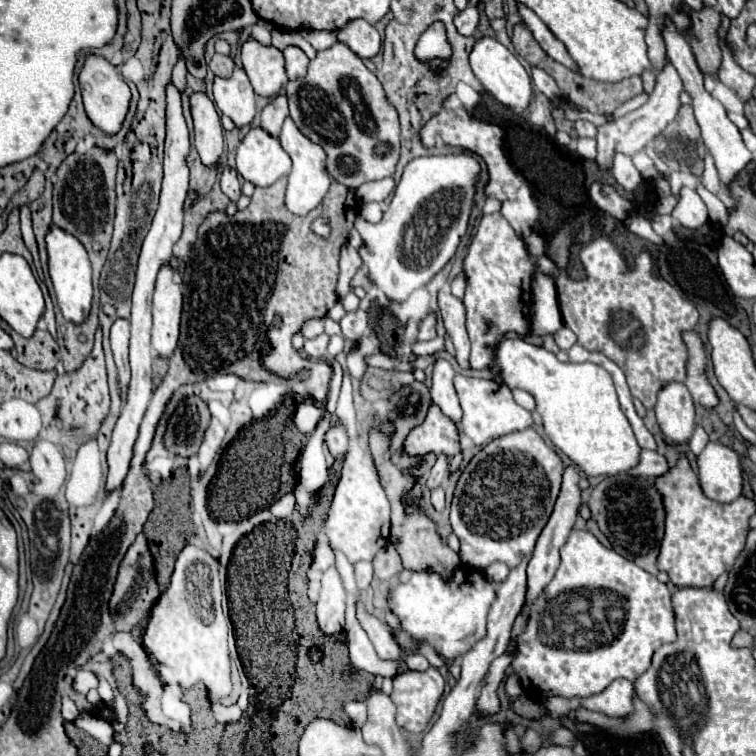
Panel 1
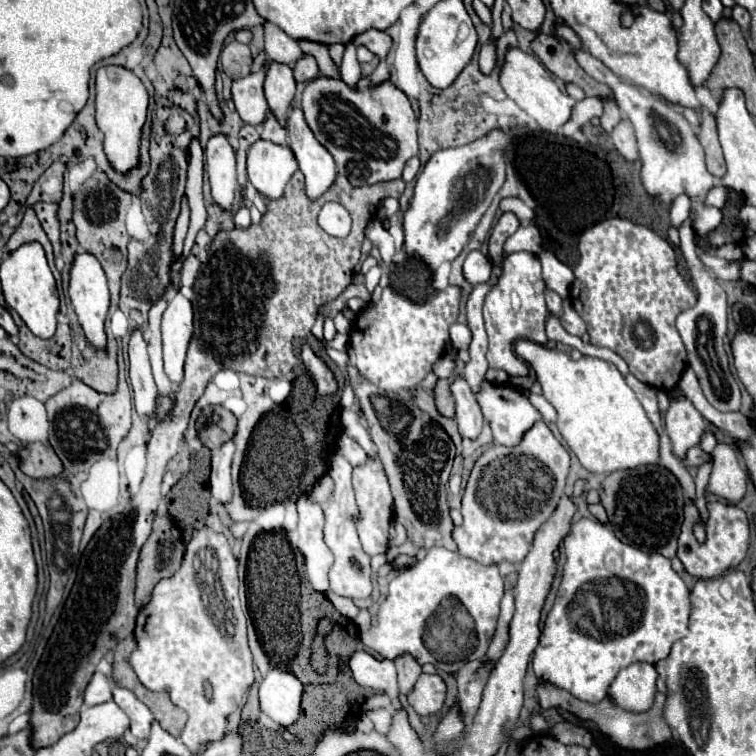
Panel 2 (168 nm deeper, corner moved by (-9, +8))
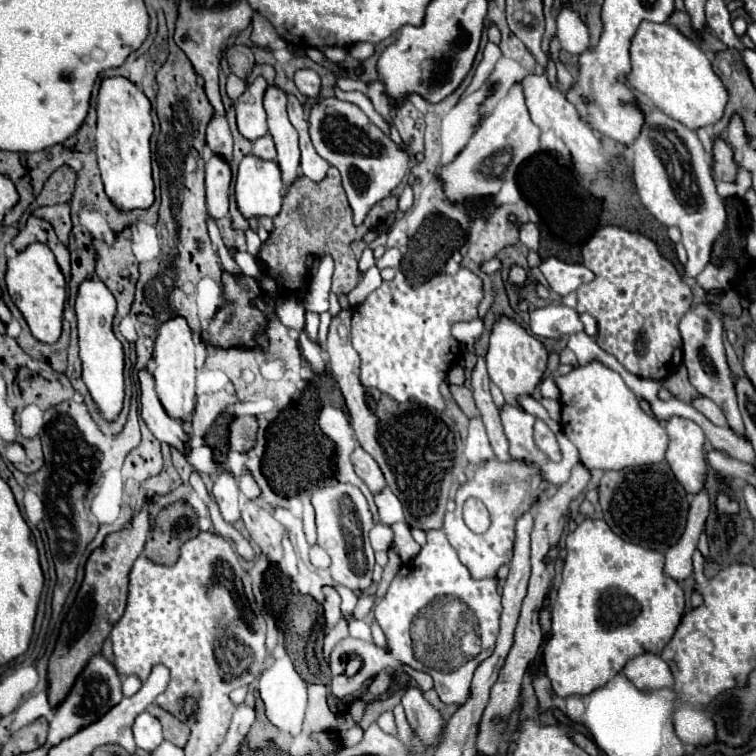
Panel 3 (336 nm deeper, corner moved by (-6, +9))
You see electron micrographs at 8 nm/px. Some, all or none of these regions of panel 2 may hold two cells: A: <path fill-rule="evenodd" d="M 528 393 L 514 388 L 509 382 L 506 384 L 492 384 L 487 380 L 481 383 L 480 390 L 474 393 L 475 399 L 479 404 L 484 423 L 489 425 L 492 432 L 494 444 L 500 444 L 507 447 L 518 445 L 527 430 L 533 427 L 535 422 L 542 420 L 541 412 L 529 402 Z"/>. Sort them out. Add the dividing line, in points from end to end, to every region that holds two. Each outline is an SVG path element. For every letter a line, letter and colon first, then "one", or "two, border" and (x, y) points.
A: one

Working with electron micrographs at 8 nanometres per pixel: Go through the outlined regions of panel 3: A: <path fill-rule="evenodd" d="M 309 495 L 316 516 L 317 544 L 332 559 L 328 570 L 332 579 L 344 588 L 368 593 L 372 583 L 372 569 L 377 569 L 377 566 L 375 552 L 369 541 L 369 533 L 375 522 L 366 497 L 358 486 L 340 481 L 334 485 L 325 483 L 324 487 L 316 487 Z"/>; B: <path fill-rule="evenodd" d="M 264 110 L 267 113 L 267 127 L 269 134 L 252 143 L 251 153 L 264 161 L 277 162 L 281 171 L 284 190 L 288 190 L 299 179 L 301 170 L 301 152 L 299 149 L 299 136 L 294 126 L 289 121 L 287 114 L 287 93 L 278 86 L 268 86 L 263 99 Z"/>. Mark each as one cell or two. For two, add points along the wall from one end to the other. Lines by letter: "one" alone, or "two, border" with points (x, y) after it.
A: one
B: two, border (269, 134), (274, 144), (277, 161)

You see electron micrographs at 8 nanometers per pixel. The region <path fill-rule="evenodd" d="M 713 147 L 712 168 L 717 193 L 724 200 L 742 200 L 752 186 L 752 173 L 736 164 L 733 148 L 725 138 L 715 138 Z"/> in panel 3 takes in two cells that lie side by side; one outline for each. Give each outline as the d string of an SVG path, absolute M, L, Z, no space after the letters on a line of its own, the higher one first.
M715 138L713 146L712 168L715 180L734 182L741 166L736 164L733 148L725 138Z
M740 168L734 182L728 183L721 180L715 180L717 193L724 200L729 198L743 199L744 194L749 191L752 186L752 173L747 169Z

